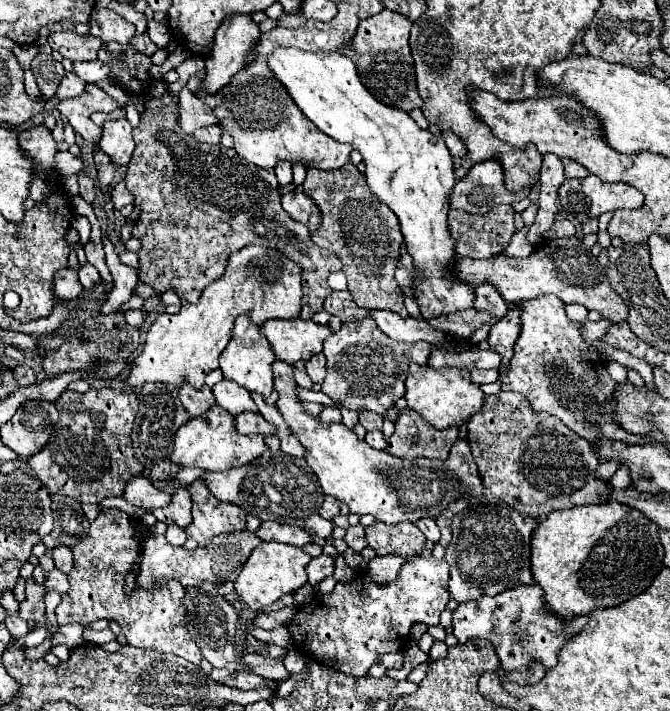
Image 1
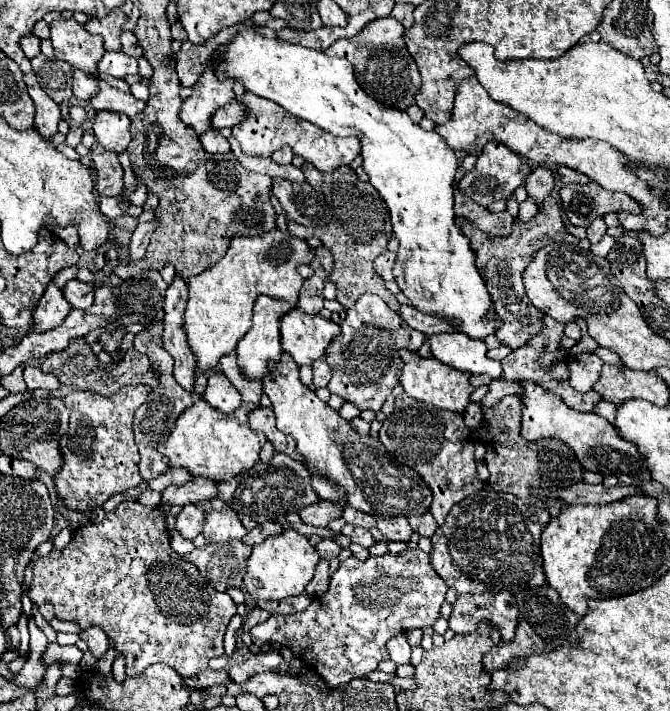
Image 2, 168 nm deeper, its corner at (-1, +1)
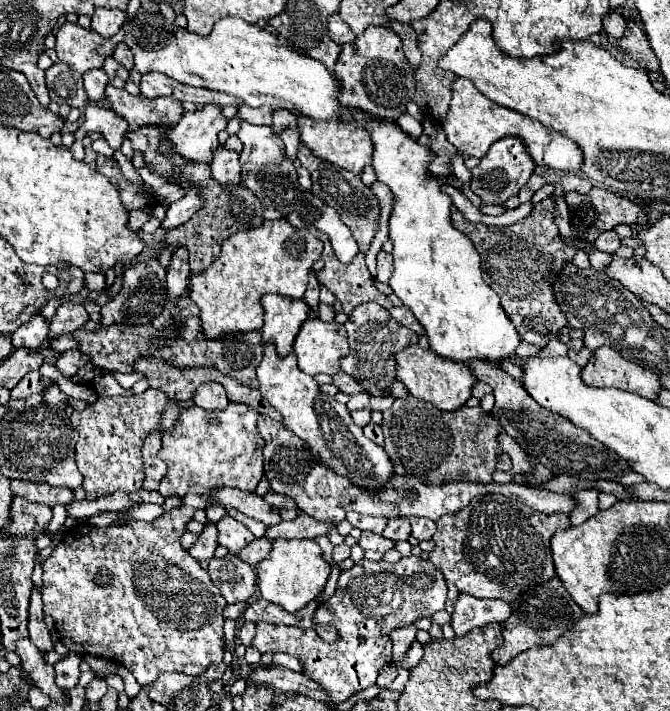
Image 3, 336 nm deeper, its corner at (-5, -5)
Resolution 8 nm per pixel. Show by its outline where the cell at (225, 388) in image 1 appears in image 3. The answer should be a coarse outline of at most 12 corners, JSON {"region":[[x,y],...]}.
{"region":[[219,382],[201,384],[193,396],[205,410],[225,410],[229,398]]}

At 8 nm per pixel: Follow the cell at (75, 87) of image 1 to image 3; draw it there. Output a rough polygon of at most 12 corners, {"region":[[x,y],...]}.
{"region":[[103,70],[83,74],[85,94],[91,102],[103,100],[109,82]]}

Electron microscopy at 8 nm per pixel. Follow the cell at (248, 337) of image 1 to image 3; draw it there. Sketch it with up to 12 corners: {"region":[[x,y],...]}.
{"region":[[265,294],[263,344],[287,356],[305,318],[303,300]]}

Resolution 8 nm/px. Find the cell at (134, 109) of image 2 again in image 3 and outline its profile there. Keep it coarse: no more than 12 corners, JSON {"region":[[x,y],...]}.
{"region":[[111,84],[105,98],[129,122],[175,126],[181,102],[173,98],[133,96]]}

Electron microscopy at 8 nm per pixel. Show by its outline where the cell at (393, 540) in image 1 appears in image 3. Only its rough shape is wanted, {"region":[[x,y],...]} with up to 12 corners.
{"region":[[391,518],[383,530],[389,540],[411,536],[409,518]]}

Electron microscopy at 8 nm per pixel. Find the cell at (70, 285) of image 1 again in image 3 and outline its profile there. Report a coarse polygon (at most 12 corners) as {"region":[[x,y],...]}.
{"region":[[37,312],[11,334],[13,348],[39,348],[49,320]]}

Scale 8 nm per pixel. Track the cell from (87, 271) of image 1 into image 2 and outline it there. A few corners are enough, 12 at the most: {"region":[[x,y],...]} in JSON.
{"region":[[71,280],[65,298],[71,308],[87,310],[93,304],[93,286]]}

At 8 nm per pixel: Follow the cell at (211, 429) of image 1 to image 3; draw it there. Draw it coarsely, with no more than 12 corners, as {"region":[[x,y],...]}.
{"region":[[187,408],[163,434],[159,492],[255,492],[259,414]]}

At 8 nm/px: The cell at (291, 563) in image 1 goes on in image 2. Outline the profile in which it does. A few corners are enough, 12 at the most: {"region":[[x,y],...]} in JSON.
{"region":[[295,530],[253,546],[243,578],[259,600],[297,596],[317,550]]}

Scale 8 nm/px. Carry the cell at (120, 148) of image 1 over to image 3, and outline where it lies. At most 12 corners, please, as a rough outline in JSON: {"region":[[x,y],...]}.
{"region":[[87,104],[83,128],[119,150],[129,124],[105,106]]}

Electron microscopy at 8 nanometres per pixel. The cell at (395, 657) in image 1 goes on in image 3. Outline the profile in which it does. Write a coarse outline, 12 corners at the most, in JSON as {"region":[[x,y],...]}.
{"region":[[397,628],[391,632],[393,662],[401,664],[417,628]]}

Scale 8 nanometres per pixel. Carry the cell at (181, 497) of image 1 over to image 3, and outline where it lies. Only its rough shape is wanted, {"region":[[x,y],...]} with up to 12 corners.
{"region":[[207,522],[189,554],[199,562],[211,560],[217,548],[215,524]]}

